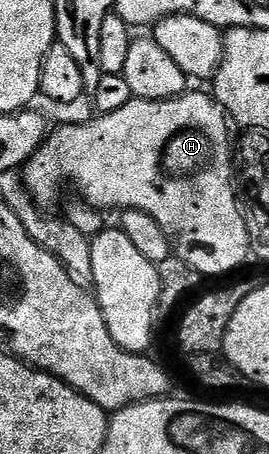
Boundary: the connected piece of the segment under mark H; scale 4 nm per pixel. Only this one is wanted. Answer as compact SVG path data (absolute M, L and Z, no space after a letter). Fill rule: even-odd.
M188 92L185 94L180 94L177 98L170 98L169 100L145 100L144 98L136 98L132 97L132 100L129 104L125 104L125 108L117 108L117 112L109 112L108 114L101 114L95 117L92 117L92 122L75 122L72 126L59 126L50 131L47 137L43 139L43 143L40 144L39 150L36 151L34 155L25 163L21 170L21 177L23 180L23 185L27 187L27 193L31 195L32 199L40 207L47 208L51 201L54 200L55 197L59 194L59 189L62 188L66 182L72 182L73 185L76 186L77 189L83 193L82 201L86 203L88 206L94 206L98 208L100 211L108 212L107 210L115 210L114 212L122 212L124 210L140 210L141 212L145 212L149 216L153 216L153 220L157 220L157 224L161 224L161 228L165 232L165 236L171 242L171 249L173 251L174 257L180 258L181 260L185 260L185 264L189 264L194 268L198 274L201 276L207 276L207 274L227 274L230 270L235 270L238 268L239 265L242 264L246 258L249 258L251 254L251 243L253 241L253 234L247 231L247 222L243 219L243 214L239 211L239 204L235 200L235 190L237 194L237 188L231 184L231 158L233 162L233 138L227 135L227 126L229 127L229 118L228 115L225 113L222 106L219 105L218 102L215 101L214 97L210 93L207 94L194 94L194 92Z

